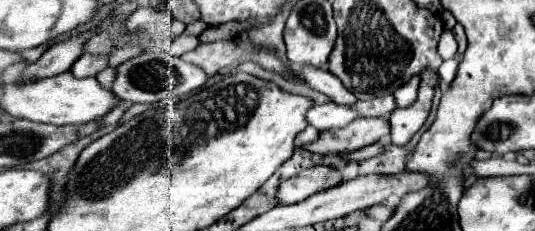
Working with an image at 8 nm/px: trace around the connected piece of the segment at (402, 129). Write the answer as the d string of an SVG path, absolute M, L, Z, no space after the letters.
M423 71L414 104L408 108L396 108L390 114L392 144L406 146L408 140L422 128L431 109L438 77L437 71Z

